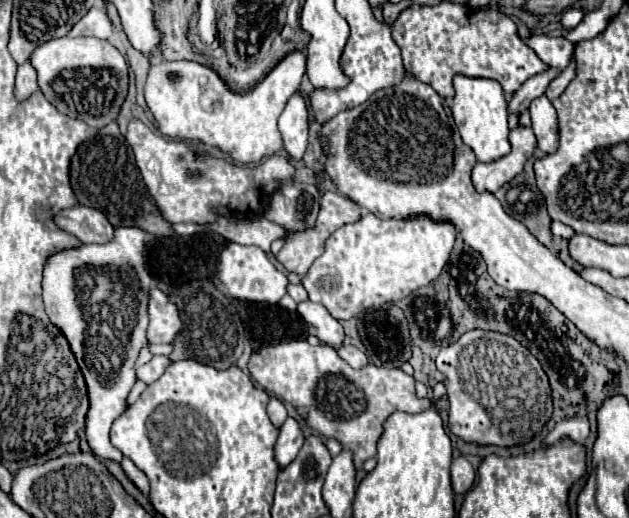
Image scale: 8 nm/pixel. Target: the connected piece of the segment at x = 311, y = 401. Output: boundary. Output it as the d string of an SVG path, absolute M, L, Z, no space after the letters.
M294 340L264 346L252 352L248 370L252 380L264 390L272 392L282 402L292 404L298 416L306 420L310 428L326 438L338 440L344 450L350 450L358 470L368 458L376 456L376 444L384 432L384 422L392 412L416 414L428 410L430 406L448 410L446 396L438 404L430 402L428 398L418 400L414 394L414 378L402 370L374 364L354 370L328 344L310 346L306 340Z

